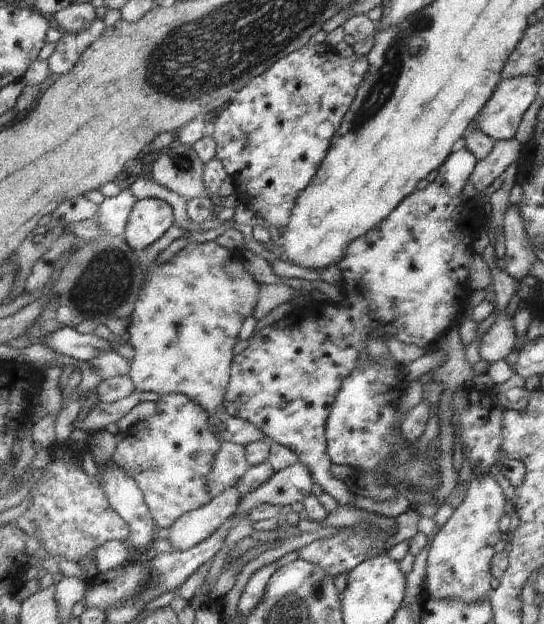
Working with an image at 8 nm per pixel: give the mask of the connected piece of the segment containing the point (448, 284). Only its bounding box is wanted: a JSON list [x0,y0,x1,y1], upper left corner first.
[223,145,477,507]

